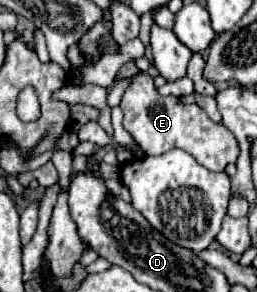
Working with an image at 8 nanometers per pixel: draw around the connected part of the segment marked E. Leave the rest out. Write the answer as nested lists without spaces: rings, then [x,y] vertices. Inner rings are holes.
[[[137,73],[129,77],[129,87],[121,97],[123,109],[123,127],[133,135],[133,139],[141,145],[145,155],[163,155],[173,147],[179,147],[193,155],[199,165],[209,171],[225,171],[229,163],[235,163],[239,157],[239,145],[233,133],[225,129],[223,123],[215,123],[209,119],[205,109],[197,103],[181,103],[175,95],[159,95],[153,77],[149,73]]]

